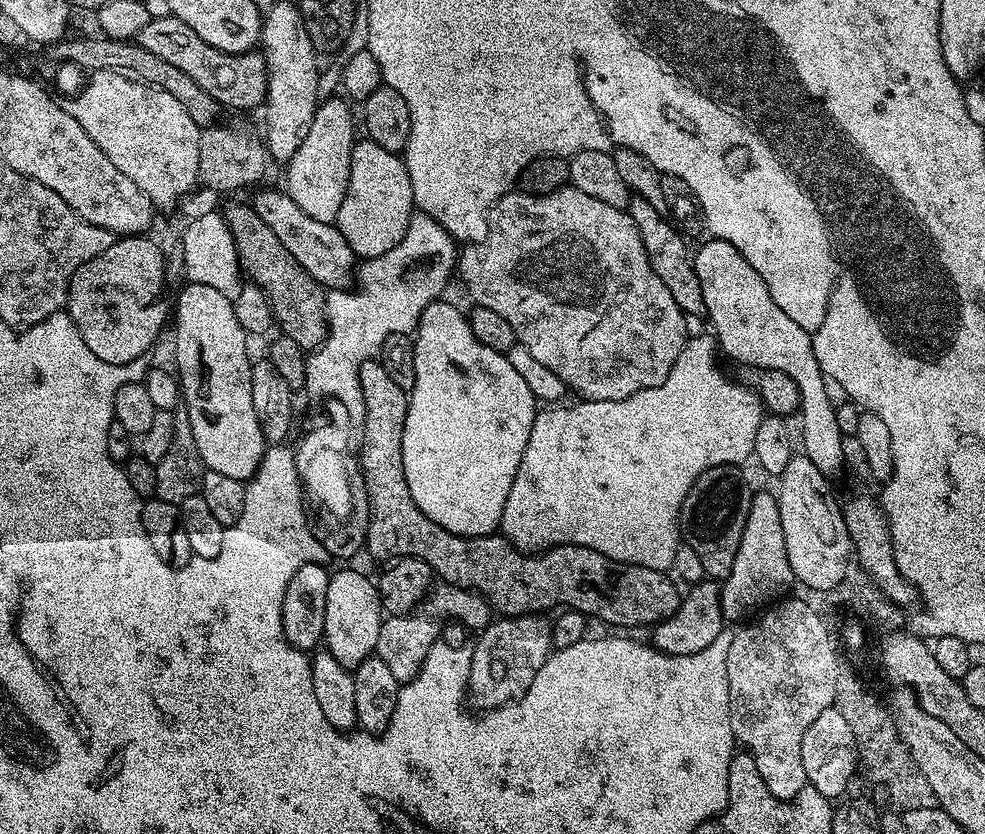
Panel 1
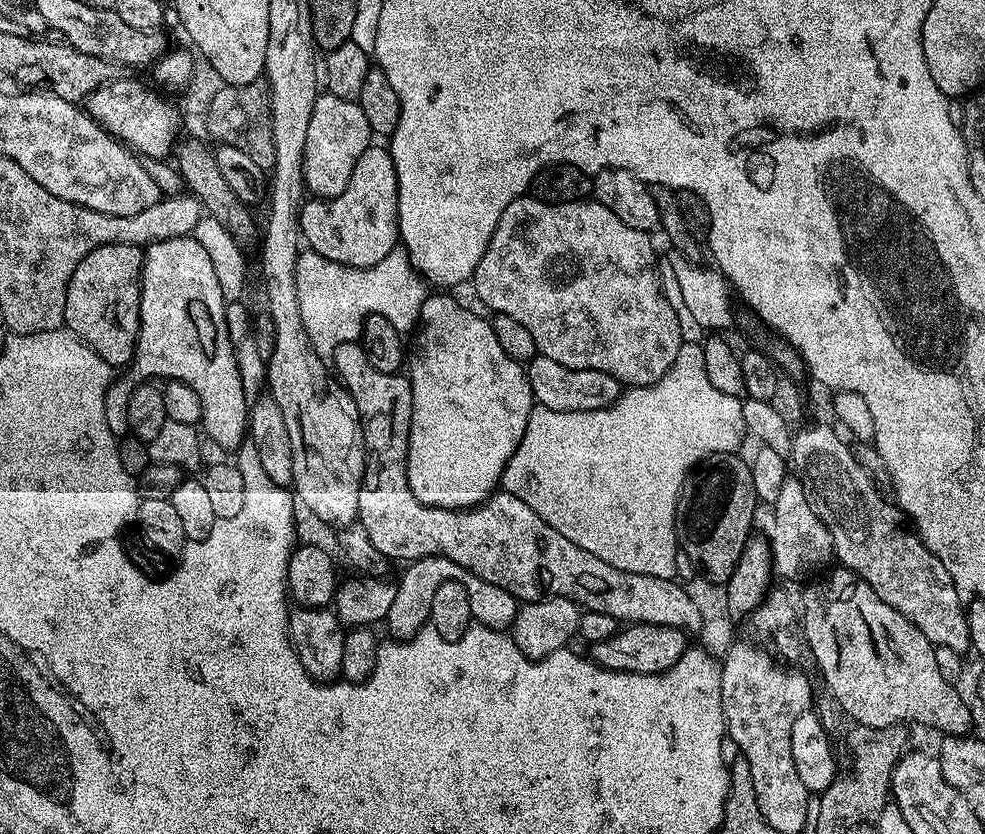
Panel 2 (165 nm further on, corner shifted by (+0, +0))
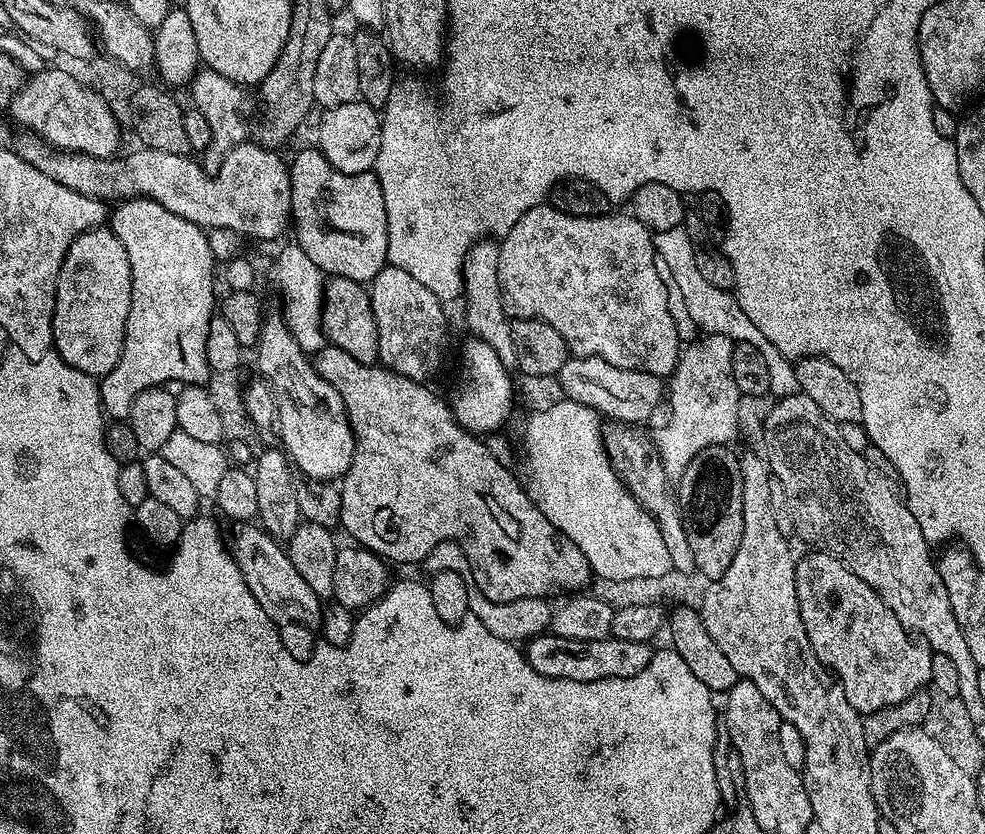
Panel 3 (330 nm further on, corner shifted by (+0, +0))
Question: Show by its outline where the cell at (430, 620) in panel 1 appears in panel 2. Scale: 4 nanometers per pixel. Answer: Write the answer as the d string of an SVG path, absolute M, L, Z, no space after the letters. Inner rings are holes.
M427 556L421 560L413 560L405 568L408 569L401 574L400 580L395 581L394 602L390 605L386 621L386 627L392 631L389 633L395 639L410 640L418 634L420 628L429 623L431 603L442 582L458 582L466 590L469 594L470 610L475 623L486 626L493 632L511 629L516 617L518 601L506 590L502 590L502 586L494 586L494 582L486 582L470 574L470 570L458 566L458 562L450 562L450 558L445 556Z

